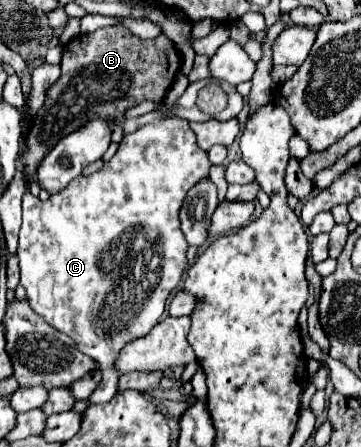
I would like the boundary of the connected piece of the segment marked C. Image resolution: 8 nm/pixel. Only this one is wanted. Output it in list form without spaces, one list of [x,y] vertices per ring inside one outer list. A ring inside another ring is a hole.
[[[166,117],[166,119],[158,119],[154,123],[148,123],[144,127],[140,127],[138,131],[130,133],[130,135],[124,135],[116,155],[104,163],[104,167],[88,177],[80,175],[76,179],[72,179],[68,183],[66,189],[62,189],[60,193],[56,195],[50,195],[48,201],[40,201],[38,197],[34,197],[30,191],[24,195],[22,199],[22,211],[24,211],[24,219],[22,219],[22,229],[20,229],[20,245],[18,245],[18,259],[20,259],[20,283],[22,287],[26,289],[26,295],[28,295],[28,303],[30,307],[40,315],[44,317],[54,329],[66,333],[68,337],[74,339],[74,343],[78,345],[78,349],[86,355],[90,355],[100,371],[102,371],[102,381],[100,385],[96,387],[96,391],[90,395],[90,403],[106,403],[110,401],[114,395],[116,395],[116,381],[120,379],[120,375],[116,373],[114,369],[114,363],[116,363],[116,357],[120,355],[120,349],[124,345],[128,345],[130,341],[138,339],[138,337],[144,337],[162,317],[164,309],[166,309],[166,299],[170,297],[170,293],[176,289],[176,285],[180,283],[182,279],[182,273],[184,269],[188,267],[188,261],[186,261],[186,251],[188,251],[188,243],[182,235],[182,229],[180,229],[180,219],[178,219],[178,211],[180,211],[180,205],[188,193],[188,189],[192,189],[192,185],[204,181],[210,177],[210,167],[212,163],[208,161],[208,153],[200,149],[198,141],[196,141],[196,135],[192,133],[192,129],[188,127],[188,121],[184,119],[178,119],[178,117]]]

